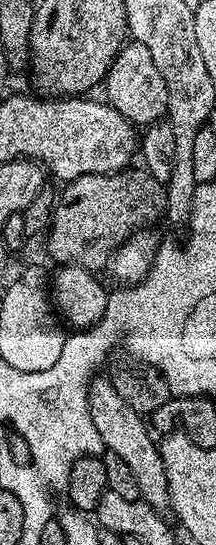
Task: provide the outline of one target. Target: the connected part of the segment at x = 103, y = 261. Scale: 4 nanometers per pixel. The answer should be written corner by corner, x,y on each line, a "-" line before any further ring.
127,168
120,173
93,173
80,175
65,186
63,193
59,192
54,206
54,218
45,234
46,249
50,257
59,266
79,265
82,269
91,271
105,270
110,264
112,247
131,237
132,234
145,230
161,213
164,213
166,190
163,182
157,181
151,173
141,168

